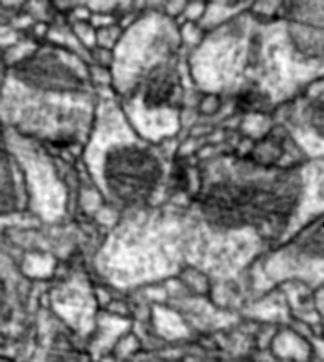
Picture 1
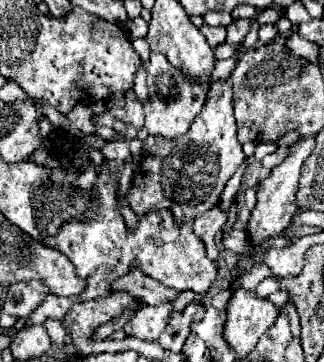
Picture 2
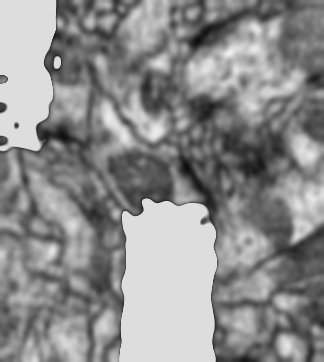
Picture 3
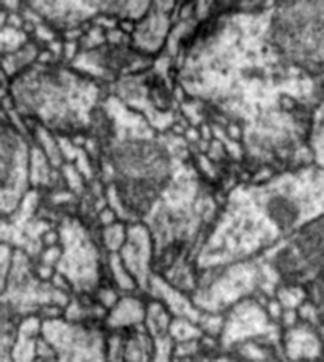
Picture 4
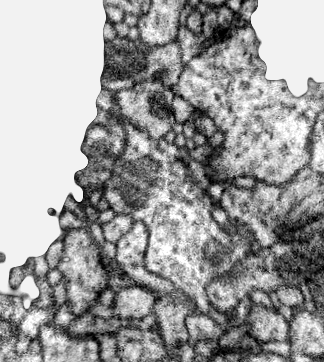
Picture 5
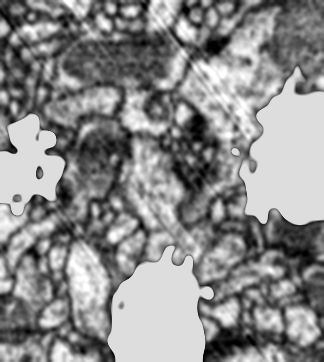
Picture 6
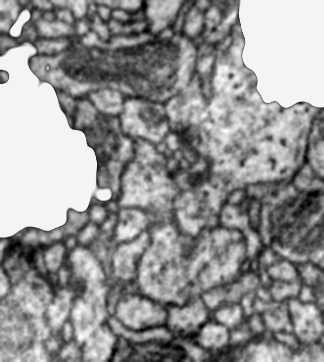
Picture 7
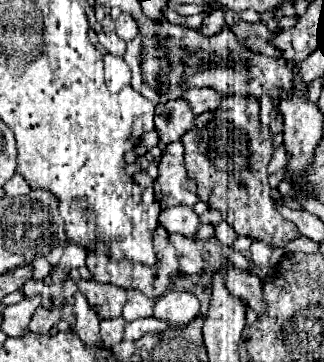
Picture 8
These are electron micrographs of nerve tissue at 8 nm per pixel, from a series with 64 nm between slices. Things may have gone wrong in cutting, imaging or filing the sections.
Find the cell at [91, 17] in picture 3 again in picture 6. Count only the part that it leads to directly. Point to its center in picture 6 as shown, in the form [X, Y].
[102, 21]

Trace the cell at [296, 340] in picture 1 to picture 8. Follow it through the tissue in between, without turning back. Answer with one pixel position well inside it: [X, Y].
[15, 317]

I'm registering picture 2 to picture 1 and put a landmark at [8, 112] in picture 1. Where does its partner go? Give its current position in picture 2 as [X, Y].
[318, 109]

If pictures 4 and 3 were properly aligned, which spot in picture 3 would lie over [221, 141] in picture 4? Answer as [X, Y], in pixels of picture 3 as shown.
[208, 146]

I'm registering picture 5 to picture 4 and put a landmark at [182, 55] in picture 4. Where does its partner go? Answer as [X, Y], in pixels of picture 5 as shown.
[185, 61]

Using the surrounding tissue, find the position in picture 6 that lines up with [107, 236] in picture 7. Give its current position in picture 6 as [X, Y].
[110, 235]

